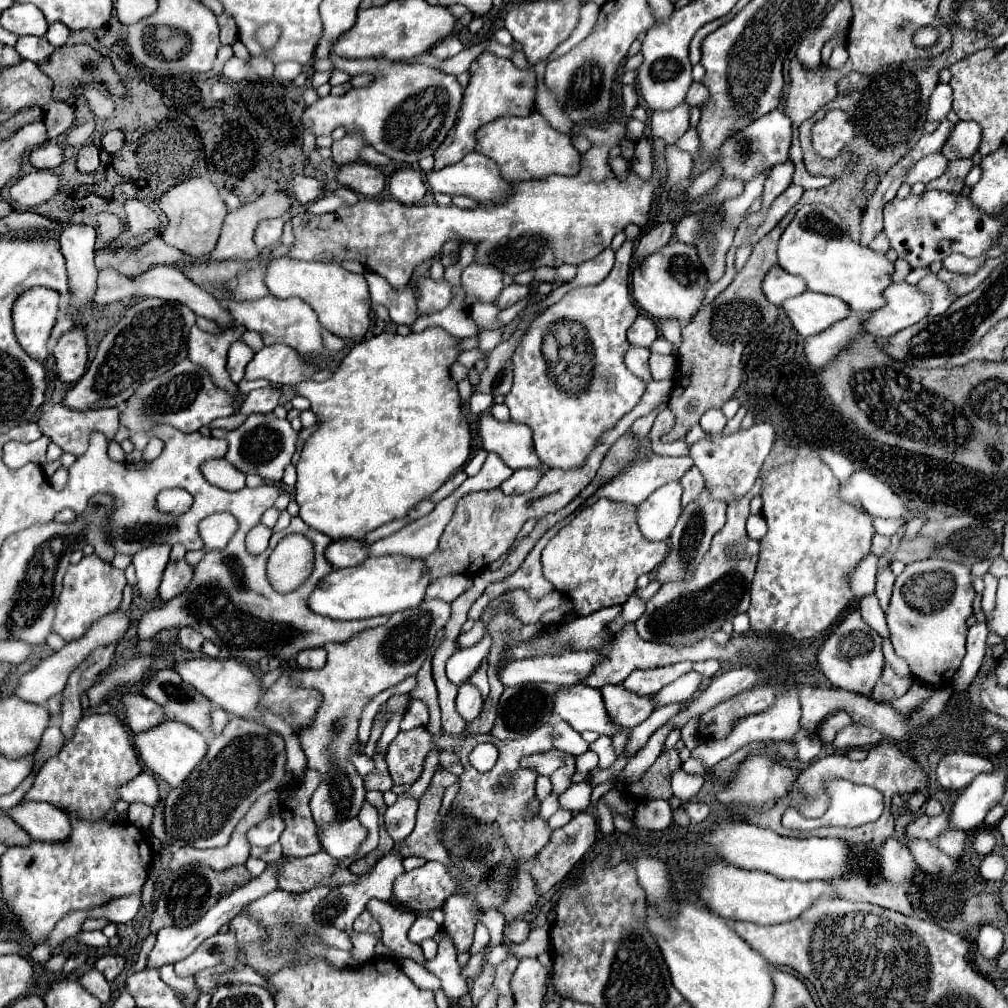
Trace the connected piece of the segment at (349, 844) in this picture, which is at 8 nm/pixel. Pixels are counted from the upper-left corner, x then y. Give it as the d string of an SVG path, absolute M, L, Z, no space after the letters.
M357 819L333 821L331 825L325 825L323 829L317 829L319 843L335 859L351 857L357 851L359 843L365 839L365 835L367 833Z

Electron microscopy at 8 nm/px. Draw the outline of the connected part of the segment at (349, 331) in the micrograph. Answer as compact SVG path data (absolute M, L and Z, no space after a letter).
M291 257L271 259L265 273L265 285L279 299L301 297L317 313L319 323L337 337L363 337L369 329L369 289L363 275L349 273L339 263L295 261Z

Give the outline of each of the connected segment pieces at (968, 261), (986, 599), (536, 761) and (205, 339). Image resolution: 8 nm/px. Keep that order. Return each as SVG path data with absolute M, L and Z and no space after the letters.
M950 255L942 262L942 268L951 271L951 273L959 273L959 275L973 275L981 269L981 265L985 263L987 255L983 257L965 257L965 255Z
M985 573L983 575L983 581L985 581L985 589L983 589L983 613L989 615L995 607L995 591L997 591L997 579L991 575L991 573Z
M551 749L547 753L541 753L541 755L529 755L529 757L521 757L521 767L525 769L533 769L537 771L539 775L551 775L561 763L563 763L563 751L557 751L557 749Z
M195 325L189 333L189 359L195 361L197 365L203 365L211 373L213 383L221 389L237 391L237 385L233 385L229 379L225 363L227 363L229 345L239 340L245 330L244 327L222 329L219 334L213 335L201 331Z

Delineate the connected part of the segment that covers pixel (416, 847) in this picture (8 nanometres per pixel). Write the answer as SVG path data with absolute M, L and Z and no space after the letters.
M429 785L425 795L419 801L419 811L417 811L417 825L413 833L401 843L399 853L403 857L417 855L427 861L439 861L443 865L449 865L449 855L443 849L443 845L435 837L435 819L437 811L441 807L441 789L435 785Z

